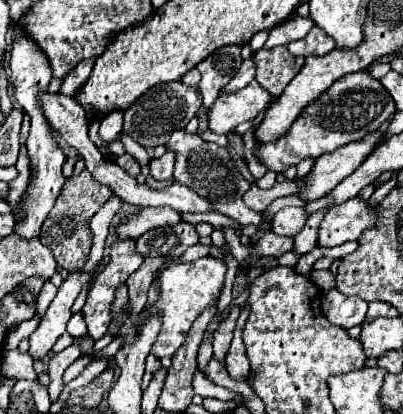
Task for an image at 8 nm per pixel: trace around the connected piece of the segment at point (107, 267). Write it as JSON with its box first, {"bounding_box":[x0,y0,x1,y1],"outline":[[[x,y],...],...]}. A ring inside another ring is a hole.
{"bounding_box":[82,239,142,341],"outline":[[[126,239],[126,241],[114,241],[110,245],[110,251],[108,251],[108,263],[104,263],[100,267],[100,271],[94,275],[94,281],[90,285],[90,291],[88,291],[88,299],[82,307],[82,315],[84,315],[84,321],[88,325],[88,333],[94,341],[102,339],[108,331],[108,325],[112,321],[112,305],[114,305],[114,295],[116,295],[116,289],[120,285],[126,283],[126,279],[142,265],[142,255],[134,249],[136,245],[136,239]]]}

